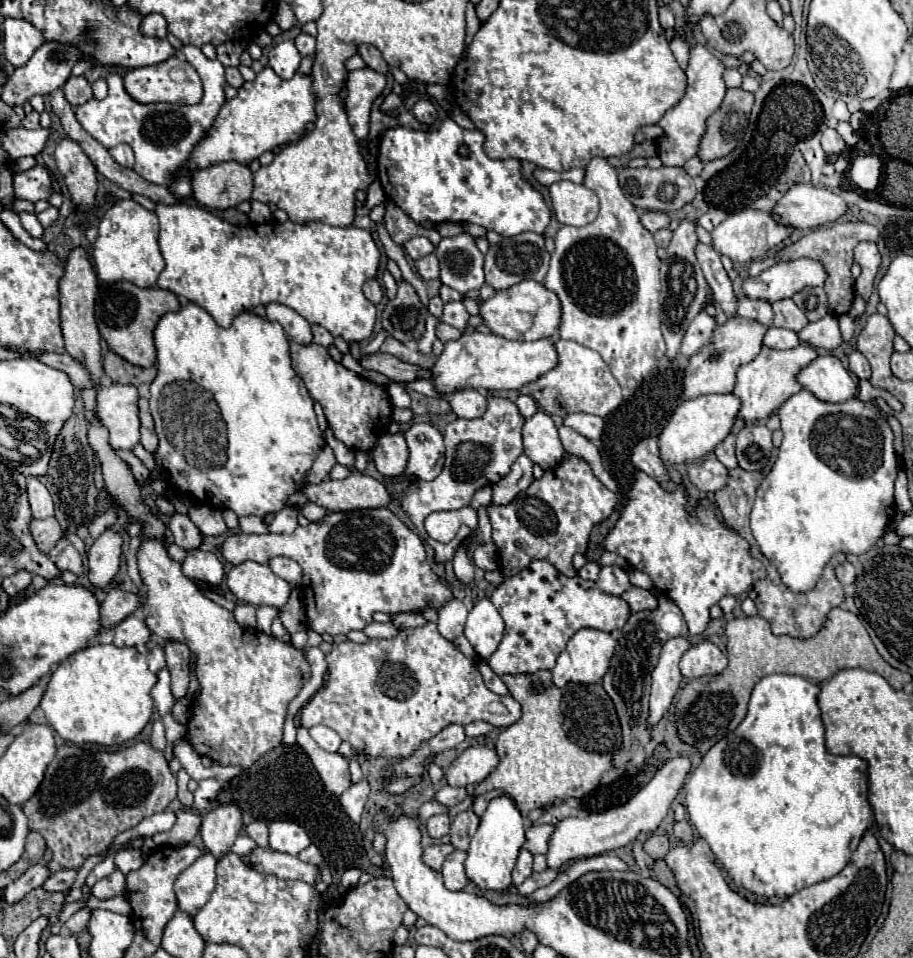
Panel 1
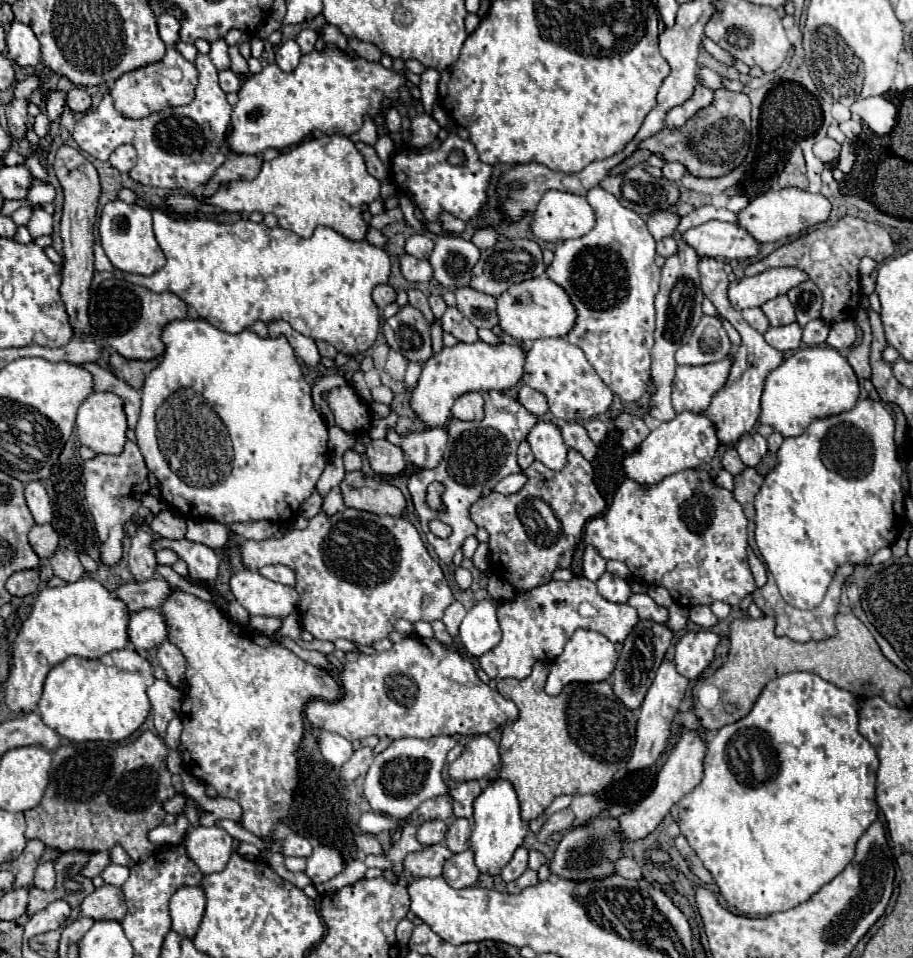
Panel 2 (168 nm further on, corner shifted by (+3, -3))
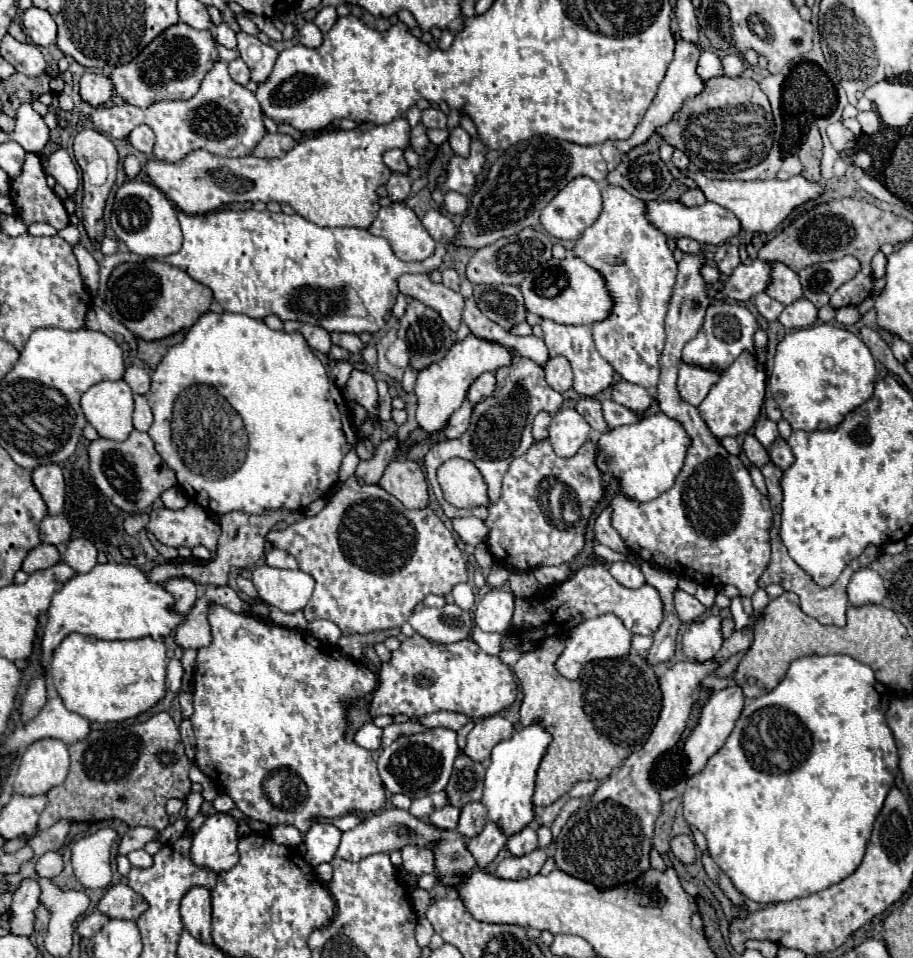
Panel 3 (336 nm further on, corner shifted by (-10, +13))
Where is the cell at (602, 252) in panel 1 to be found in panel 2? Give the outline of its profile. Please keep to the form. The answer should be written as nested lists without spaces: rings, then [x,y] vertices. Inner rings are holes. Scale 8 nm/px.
[[[593,186],[587,192],[587,202],[597,216],[595,228],[581,238],[559,242],[547,276],[567,292],[577,312],[575,326],[567,334],[567,340],[585,352],[589,364],[615,396],[633,402],[645,394],[645,384],[651,376],[655,332],[653,300],[659,292],[661,274],[653,260],[655,240],[643,218],[623,208],[619,200],[601,186]]]

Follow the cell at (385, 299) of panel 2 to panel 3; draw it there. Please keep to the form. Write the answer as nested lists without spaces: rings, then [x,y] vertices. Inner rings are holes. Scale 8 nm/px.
[[[404,274],[398,280],[400,292],[420,300],[424,306],[436,310],[442,320],[456,332],[462,322],[464,298],[444,284],[436,284],[428,274]]]

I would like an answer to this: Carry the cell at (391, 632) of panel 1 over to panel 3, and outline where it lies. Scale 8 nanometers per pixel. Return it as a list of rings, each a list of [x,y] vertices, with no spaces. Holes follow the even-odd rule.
[[[446,604],[442,608],[418,608],[408,622],[432,644],[454,644],[466,640],[470,638],[474,626],[472,614],[456,604]]]

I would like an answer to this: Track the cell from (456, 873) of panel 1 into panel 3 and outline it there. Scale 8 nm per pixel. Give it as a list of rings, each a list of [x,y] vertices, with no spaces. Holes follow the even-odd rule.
[[[488,822],[480,834],[476,834],[466,842],[468,850],[478,860],[478,866],[486,868],[496,858],[496,854],[506,846],[506,840],[508,836],[502,832],[502,828],[494,822]]]

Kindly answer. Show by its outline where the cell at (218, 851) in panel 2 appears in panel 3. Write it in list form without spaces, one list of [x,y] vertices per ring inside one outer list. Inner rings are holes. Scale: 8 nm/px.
[[[226,814],[208,816],[198,834],[194,834],[190,858],[196,866],[216,874],[238,864],[238,822]]]

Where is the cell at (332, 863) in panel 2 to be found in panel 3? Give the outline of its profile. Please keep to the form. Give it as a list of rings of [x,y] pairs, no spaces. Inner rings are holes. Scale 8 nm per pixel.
[[[398,808],[376,812],[376,814],[368,816],[366,820],[362,820],[354,830],[344,832],[336,856],[350,860],[350,862],[358,862],[370,854],[378,854],[378,852],[388,854],[388,852],[400,850],[408,844],[414,844],[420,848],[430,848],[434,852],[434,866],[436,866],[438,882],[448,890],[462,884],[464,878],[468,878],[474,870],[478,870],[478,864],[476,864],[474,856],[470,854],[470,850],[466,848],[466,840],[460,832],[436,828],[424,820],[414,818],[408,810],[398,810]]]

